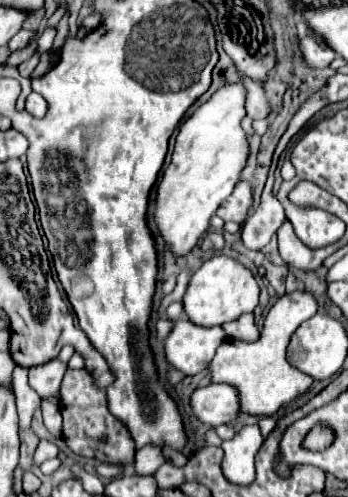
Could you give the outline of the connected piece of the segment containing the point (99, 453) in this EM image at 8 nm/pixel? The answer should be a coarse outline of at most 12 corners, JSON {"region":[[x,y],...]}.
{"region":[[68,368],[60,390],[74,454],[128,464],[136,446],[106,388]]}

